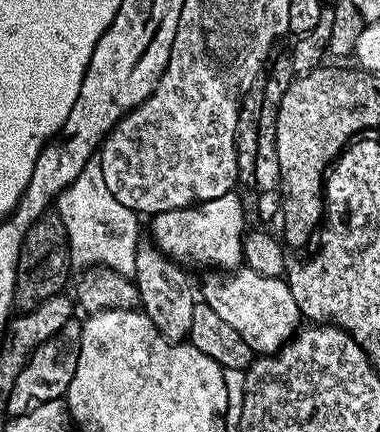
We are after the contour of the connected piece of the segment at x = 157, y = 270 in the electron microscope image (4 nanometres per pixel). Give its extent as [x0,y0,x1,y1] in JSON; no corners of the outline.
[135,243,195,343]

